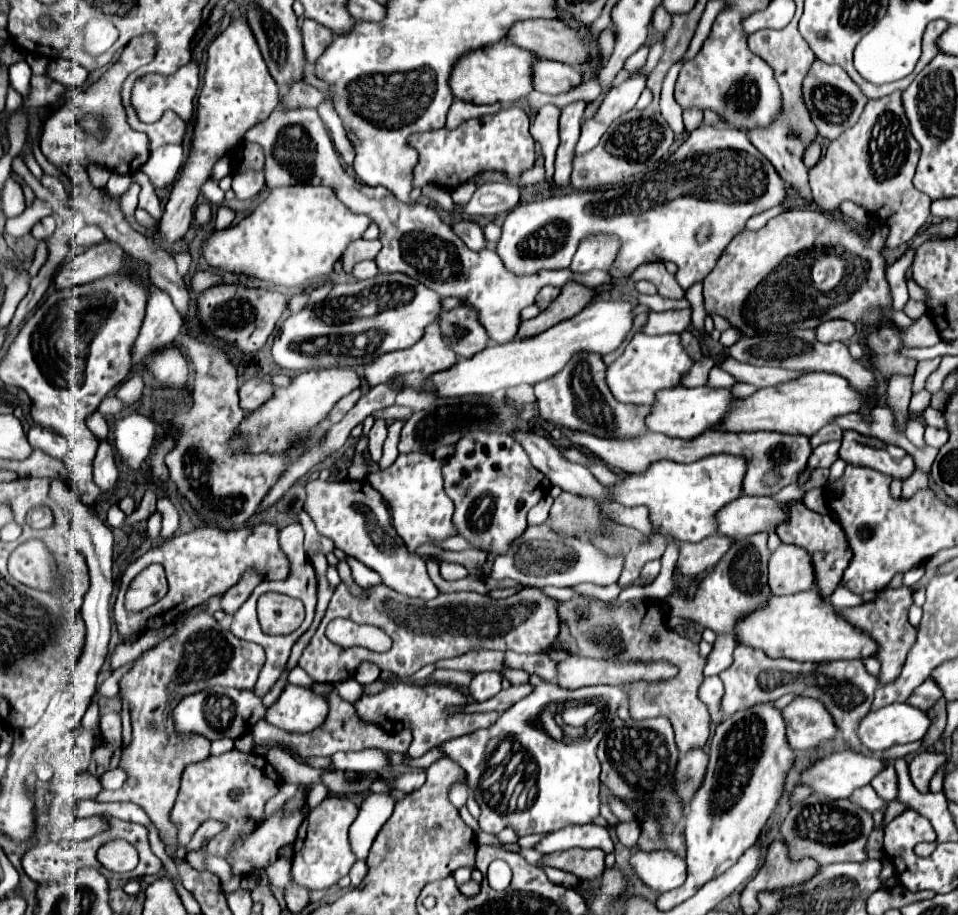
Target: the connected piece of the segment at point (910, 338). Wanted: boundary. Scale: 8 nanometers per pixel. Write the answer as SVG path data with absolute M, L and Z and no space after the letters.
M923 315L908 329L902 329L900 337L906 347L930 347L942 341L929 315Z

